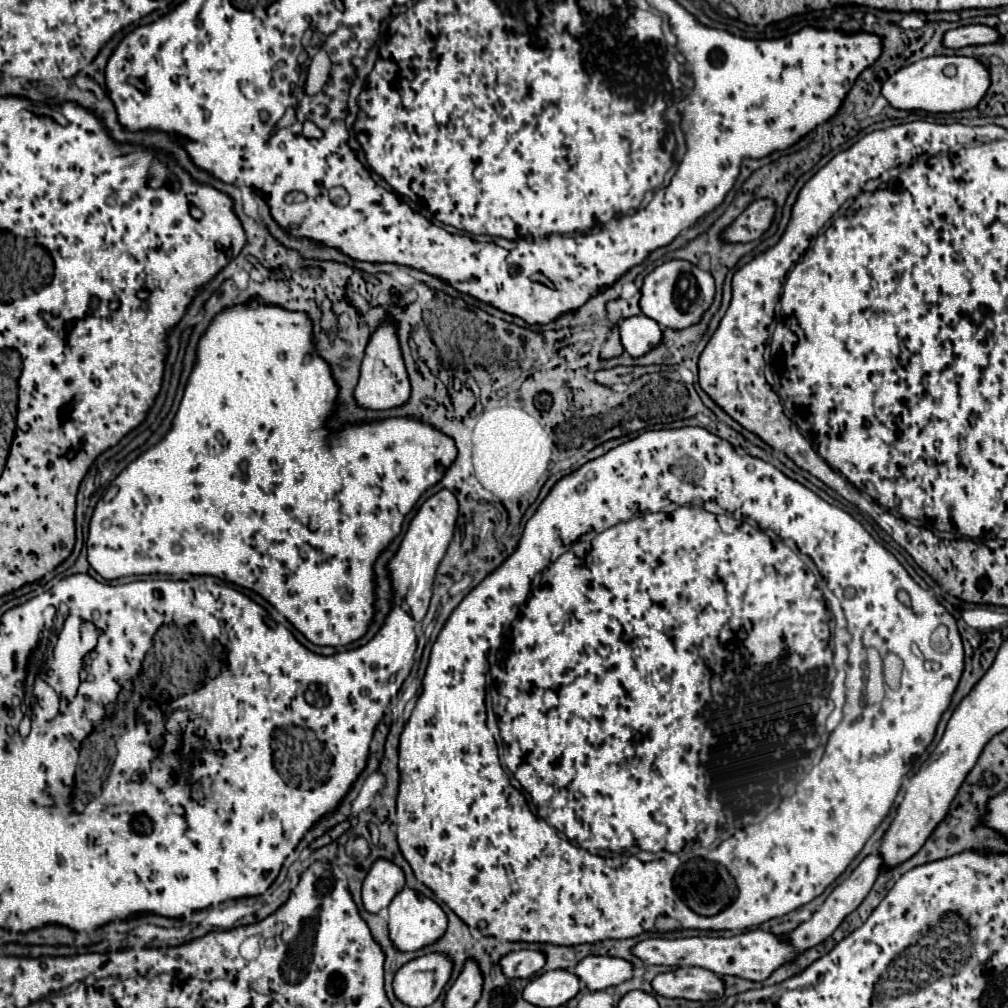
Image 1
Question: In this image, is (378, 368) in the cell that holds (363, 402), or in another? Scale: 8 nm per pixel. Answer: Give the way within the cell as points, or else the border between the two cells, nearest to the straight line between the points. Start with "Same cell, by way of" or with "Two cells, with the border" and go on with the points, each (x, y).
Same cell, by way of (369, 385)

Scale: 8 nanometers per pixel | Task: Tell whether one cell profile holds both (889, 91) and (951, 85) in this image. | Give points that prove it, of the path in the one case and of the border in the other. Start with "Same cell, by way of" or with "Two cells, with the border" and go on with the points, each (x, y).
Same cell, by way of (920, 85)

